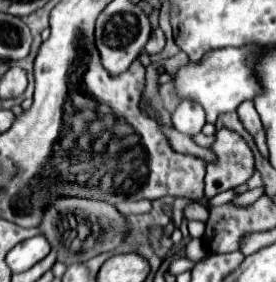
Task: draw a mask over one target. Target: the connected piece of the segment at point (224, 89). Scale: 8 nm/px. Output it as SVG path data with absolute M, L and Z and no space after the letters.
M227 47L205 53L201 61L179 67L173 75L173 85L175 95L183 95L187 101L203 107L207 123L215 123L221 113L235 111L245 99L253 99L253 95L257 95L257 79L253 79L253 75L249 75L249 67L245 67L245 47Z

